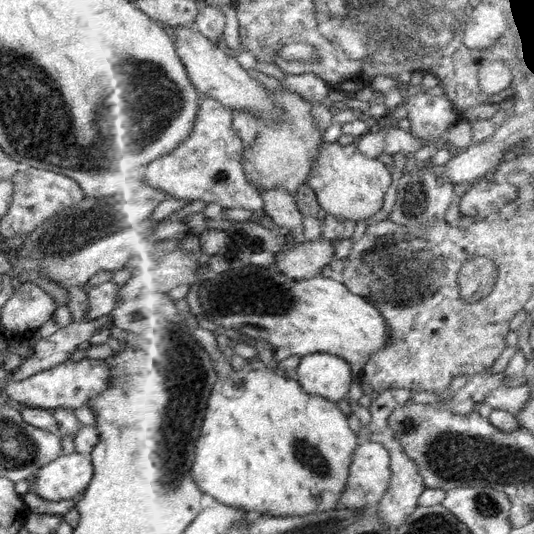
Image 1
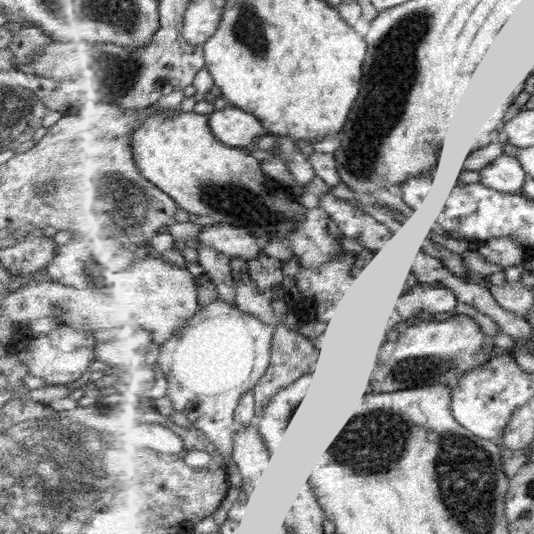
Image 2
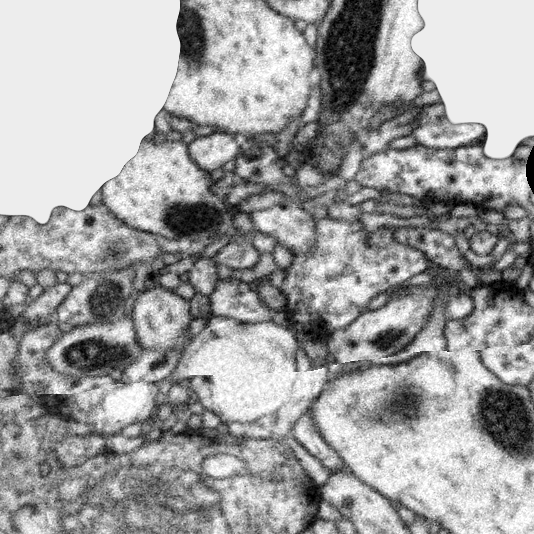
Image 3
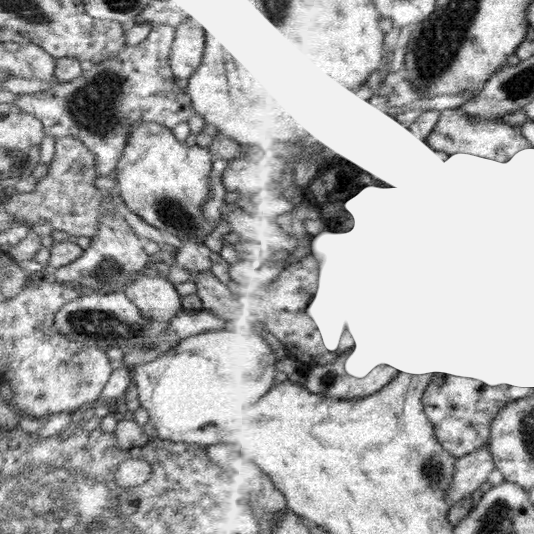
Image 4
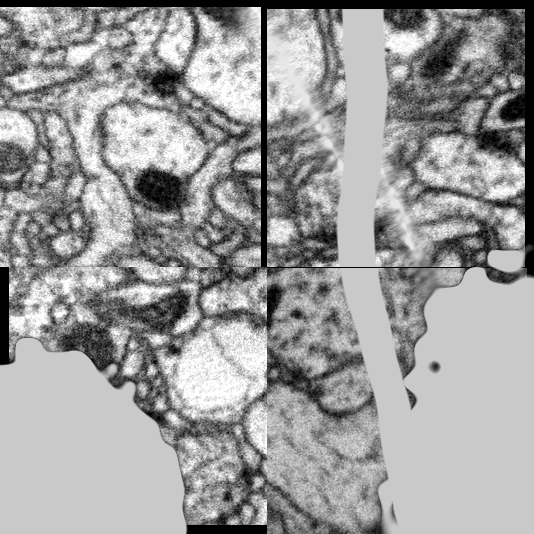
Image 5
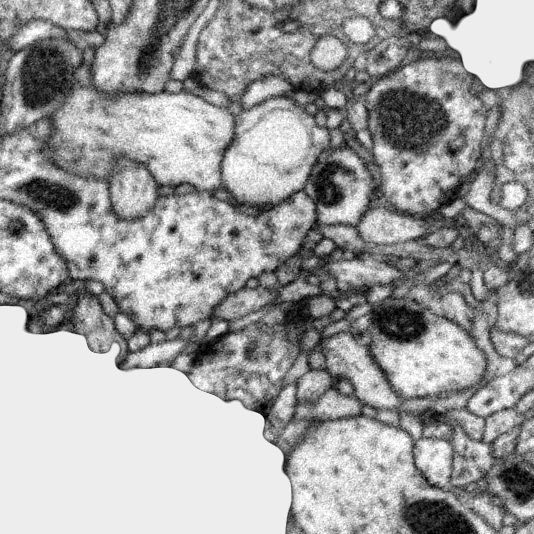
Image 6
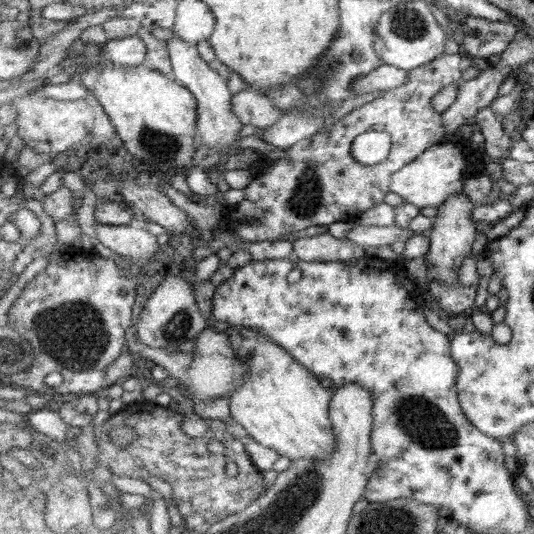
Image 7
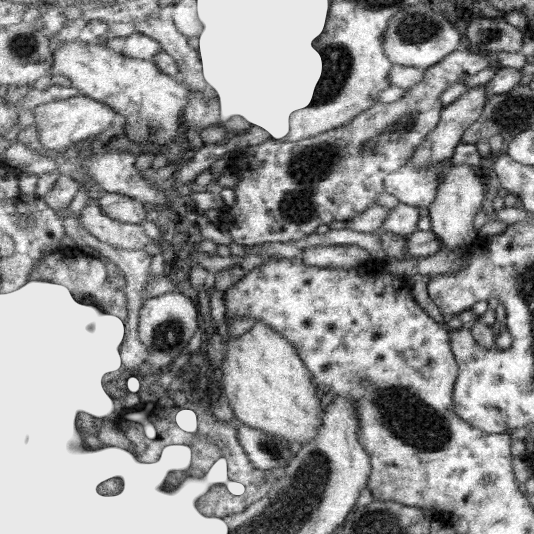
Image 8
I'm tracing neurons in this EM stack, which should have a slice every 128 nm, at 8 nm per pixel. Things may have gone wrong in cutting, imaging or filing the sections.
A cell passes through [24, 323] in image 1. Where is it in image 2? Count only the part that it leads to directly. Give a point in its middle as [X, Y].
[514, 297]

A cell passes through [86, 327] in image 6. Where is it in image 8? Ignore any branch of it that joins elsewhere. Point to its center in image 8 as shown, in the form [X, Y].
[461, 196]

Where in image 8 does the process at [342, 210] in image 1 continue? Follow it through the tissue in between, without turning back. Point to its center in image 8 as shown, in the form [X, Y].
[128, 237]

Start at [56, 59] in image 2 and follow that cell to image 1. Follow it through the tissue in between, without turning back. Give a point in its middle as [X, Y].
[511, 399]

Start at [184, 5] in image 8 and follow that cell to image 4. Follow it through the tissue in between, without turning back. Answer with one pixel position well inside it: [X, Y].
[186, 57]

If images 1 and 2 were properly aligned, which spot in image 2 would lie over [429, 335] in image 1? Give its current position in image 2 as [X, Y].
[112, 136]

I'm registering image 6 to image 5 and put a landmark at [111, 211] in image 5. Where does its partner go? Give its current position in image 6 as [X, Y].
[421, 274]

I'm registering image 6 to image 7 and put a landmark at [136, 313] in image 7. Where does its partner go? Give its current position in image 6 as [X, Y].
[367, 171]

